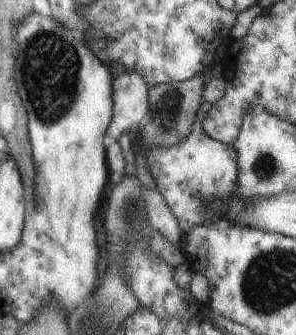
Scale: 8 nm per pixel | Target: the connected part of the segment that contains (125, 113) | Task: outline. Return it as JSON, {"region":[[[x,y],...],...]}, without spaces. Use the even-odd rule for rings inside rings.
{"region":[[[122,72],[111,80],[111,115],[105,134],[114,139],[126,132],[135,138],[148,110],[148,86],[136,72]]]}

